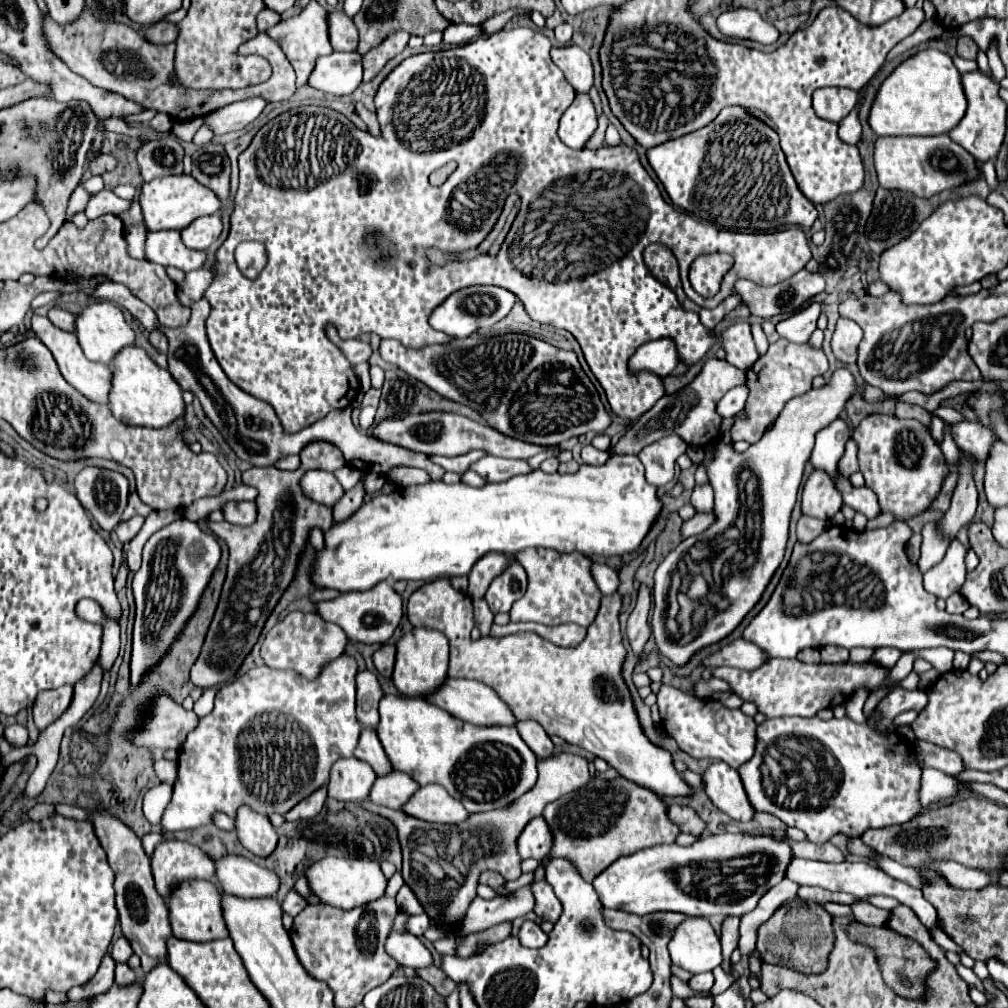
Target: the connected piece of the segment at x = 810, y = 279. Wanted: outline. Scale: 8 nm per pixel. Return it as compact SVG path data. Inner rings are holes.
M800 269L790 279L772 287L762 287L748 279L738 279L734 291L742 297L752 315L770 319L782 313L790 315L798 311L802 303L822 293L824 287L826 281L820 273L808 273L806 269Z

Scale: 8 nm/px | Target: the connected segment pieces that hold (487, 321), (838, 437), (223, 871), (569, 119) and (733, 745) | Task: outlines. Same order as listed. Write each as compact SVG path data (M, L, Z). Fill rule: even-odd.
M464 287L454 291L448 299L444 299L444 303L440 303L440 307L432 311L428 323L436 331L442 331L450 337L468 337L474 331L482 327L492 327L494 323L504 319L514 303L516 303L516 295L502 287Z
M842 419L832 421L828 427L820 429L815 436L812 450L812 465L814 469L824 469L828 475L838 475L838 461L844 453L844 445L848 441L848 425Z
M230 853L214 861L216 879L222 889L236 897L274 897L278 891L276 873L256 865L248 857Z
M576 95L574 103L566 109L560 119L558 135L564 145L582 149L590 135L596 131L596 111L588 95Z
M662 685L656 697L664 731L676 739L678 747L690 757L724 761L732 769L738 769L742 763L752 759L756 747L756 723L740 709L728 709L714 699L698 699L694 695L686 695L670 685Z

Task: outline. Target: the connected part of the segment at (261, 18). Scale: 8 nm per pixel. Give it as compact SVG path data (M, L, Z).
M262 9L258 13L258 31L268 31L270 27L274 27L280 21L280 15L272 9Z

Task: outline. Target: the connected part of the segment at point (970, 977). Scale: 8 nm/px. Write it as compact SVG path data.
M962 964L955 965L958 974L969 984L974 985L982 993L987 994L982 981L973 973L971 969L964 967Z

